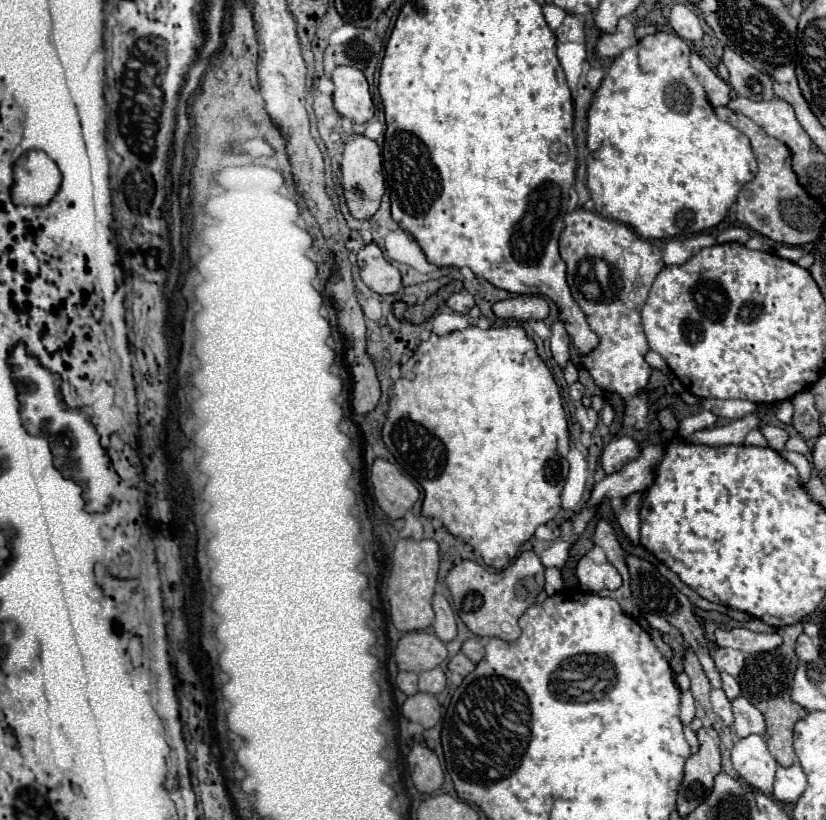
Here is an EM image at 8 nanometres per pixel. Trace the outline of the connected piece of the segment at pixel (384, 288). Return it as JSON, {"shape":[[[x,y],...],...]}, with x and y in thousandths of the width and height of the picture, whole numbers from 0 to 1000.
{"shape":[[[444,298],[432,310],[432,322],[437,329],[437,341],[456,359],[478,359],[485,351],[483,329],[466,317],[456,298]]]}

